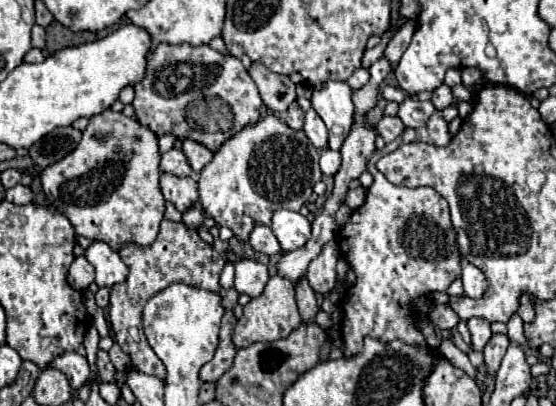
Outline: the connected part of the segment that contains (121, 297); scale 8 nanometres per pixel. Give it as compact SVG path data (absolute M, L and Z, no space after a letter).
M166 218L160 224L158 238L150 246L142 248L142 246L136 246L136 244L124 244L122 250L120 250L120 256L122 256L122 262L130 268L130 274L128 274L124 284L114 284L110 288L108 316L110 316L112 330L114 330L114 340L130 356L132 370L156 376L156 378L160 378L164 382L164 378L166 378L164 364L154 354L154 350L150 348L150 344L148 344L148 340L144 336L144 330L140 334L140 342L136 342L130 336L130 328L132 326L140 328L142 326L142 308L148 302L148 298L152 298L156 292L164 290L166 286L170 286L174 282L182 282L182 284L188 284L188 286L194 286L194 288L204 288L204 290L210 290L210 292L218 294L220 302L224 306L224 316L222 316L222 322L220 322L218 348L214 352L214 358L208 364L204 364L202 370L200 370L200 378L202 380L216 382L232 366L236 350L238 350L234 346L234 342L232 342L232 330L236 326L236 318L232 314L232 308L238 304L238 292L234 288L224 290L220 286L220 282L218 282L220 272L222 272L222 268L226 264L224 256L220 256L212 246L208 246L198 236L196 230L186 230L186 226L182 222L170 222Z

